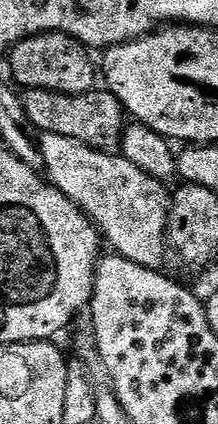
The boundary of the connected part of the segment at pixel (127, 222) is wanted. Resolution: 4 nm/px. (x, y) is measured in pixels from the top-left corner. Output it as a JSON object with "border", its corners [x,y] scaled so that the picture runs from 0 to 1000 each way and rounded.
{"border":[[[188,316],[179,347],[220,427],[427,521],[468,564],[495,578],[505,571],[532,597],[679,637],[743,625],[734,618],[766,601],[757,540],[784,474],[761,432],[638,406],[578,373],[427,354],[307,321]]]}

